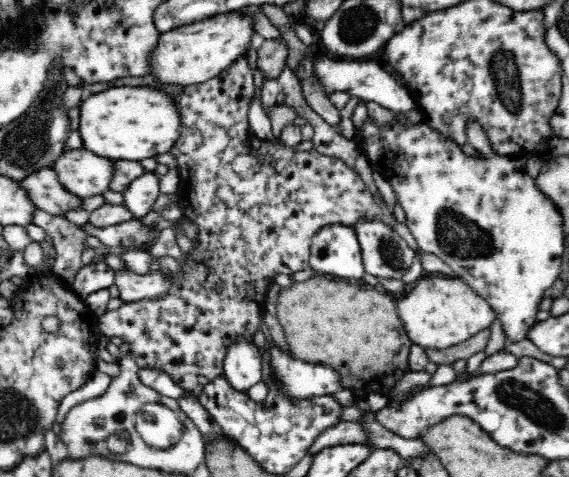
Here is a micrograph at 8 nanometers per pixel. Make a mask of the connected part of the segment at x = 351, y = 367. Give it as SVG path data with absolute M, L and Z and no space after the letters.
M318 275L302 282L294 281L290 286L282 287L279 292L277 305L275 305L277 317L283 326L283 331L289 344L289 350L294 357L300 358L300 360L306 360L306 362L324 362L324 364L332 365L332 368L334 368L336 373L340 375L340 379L342 379L342 389L348 388L348 390L351 390L359 399L369 394L388 396L390 389L395 385L396 381L400 380L406 372L410 372L408 354L413 342L407 335L404 324L400 322L400 316L398 316L398 312L396 312L396 304L394 304L394 300L392 300L394 296L384 296L384 294L380 294L380 290L361 290L360 288L356 288L356 286L358 285L355 283L337 282L323 276L318 277Z

